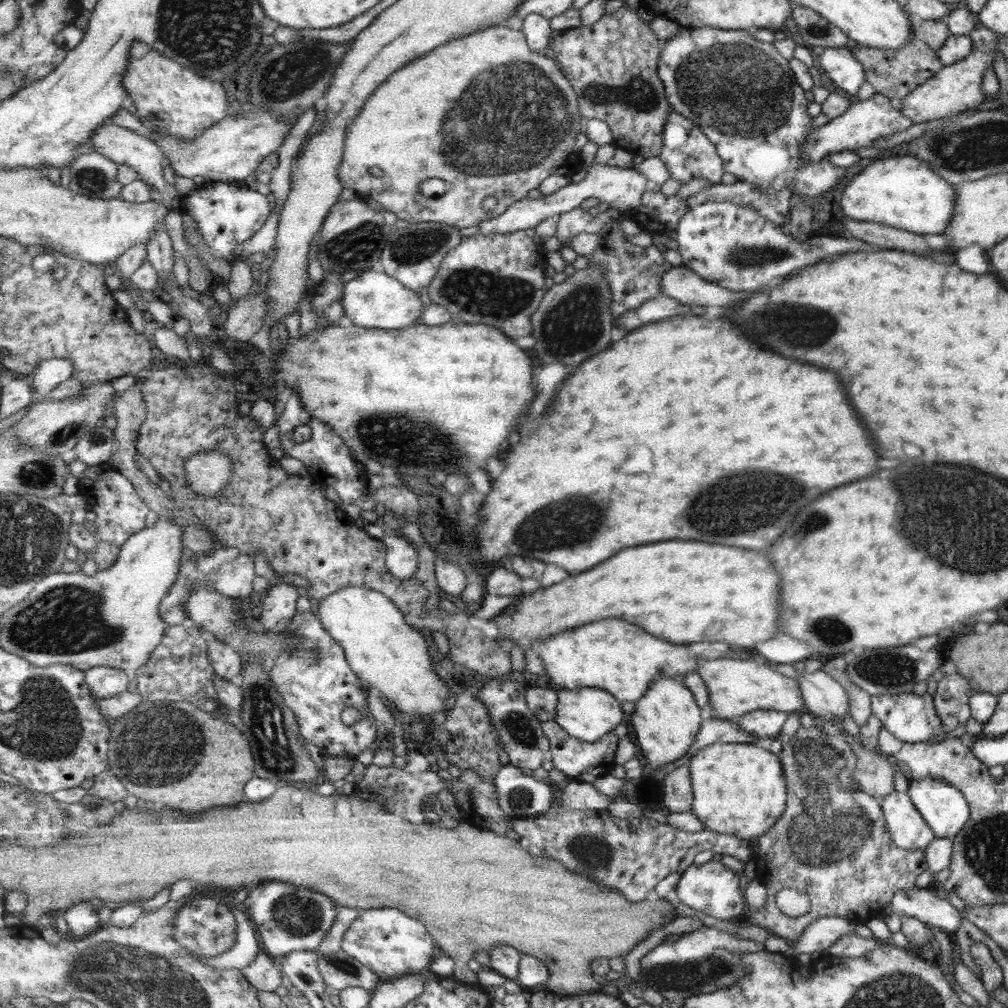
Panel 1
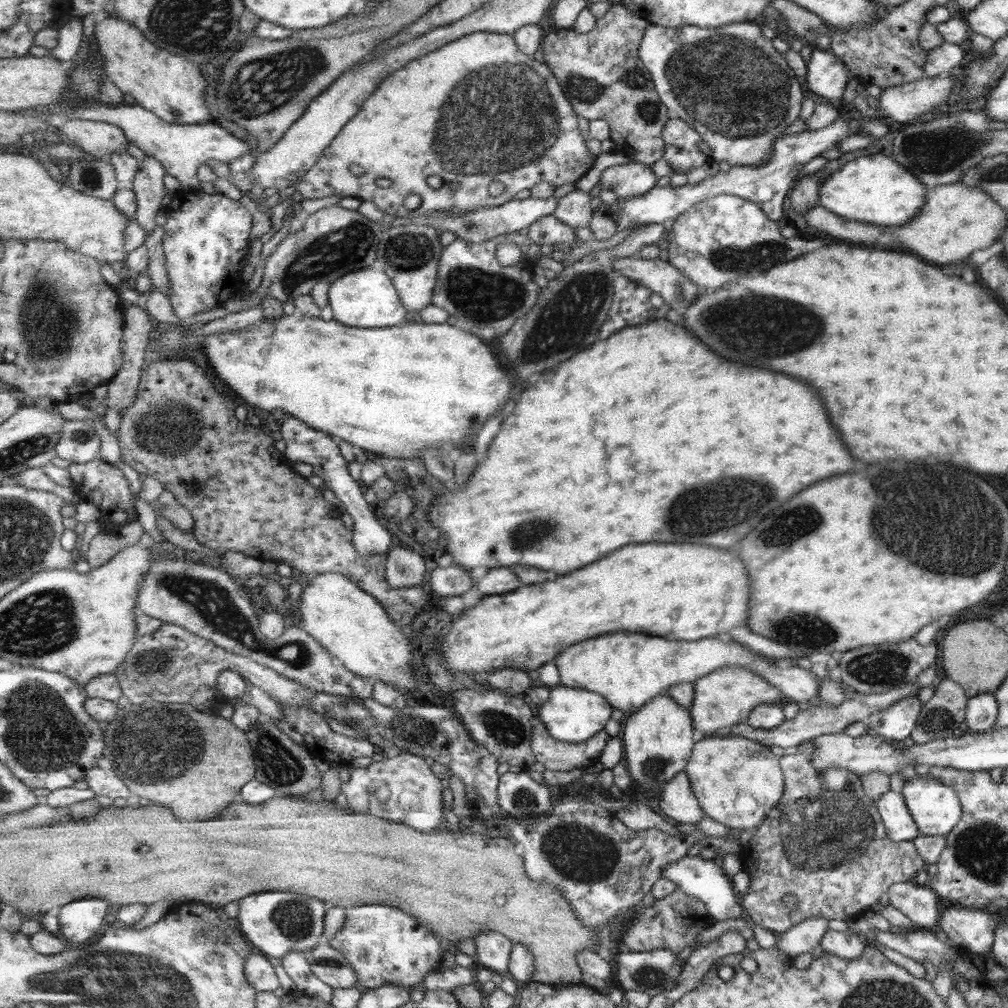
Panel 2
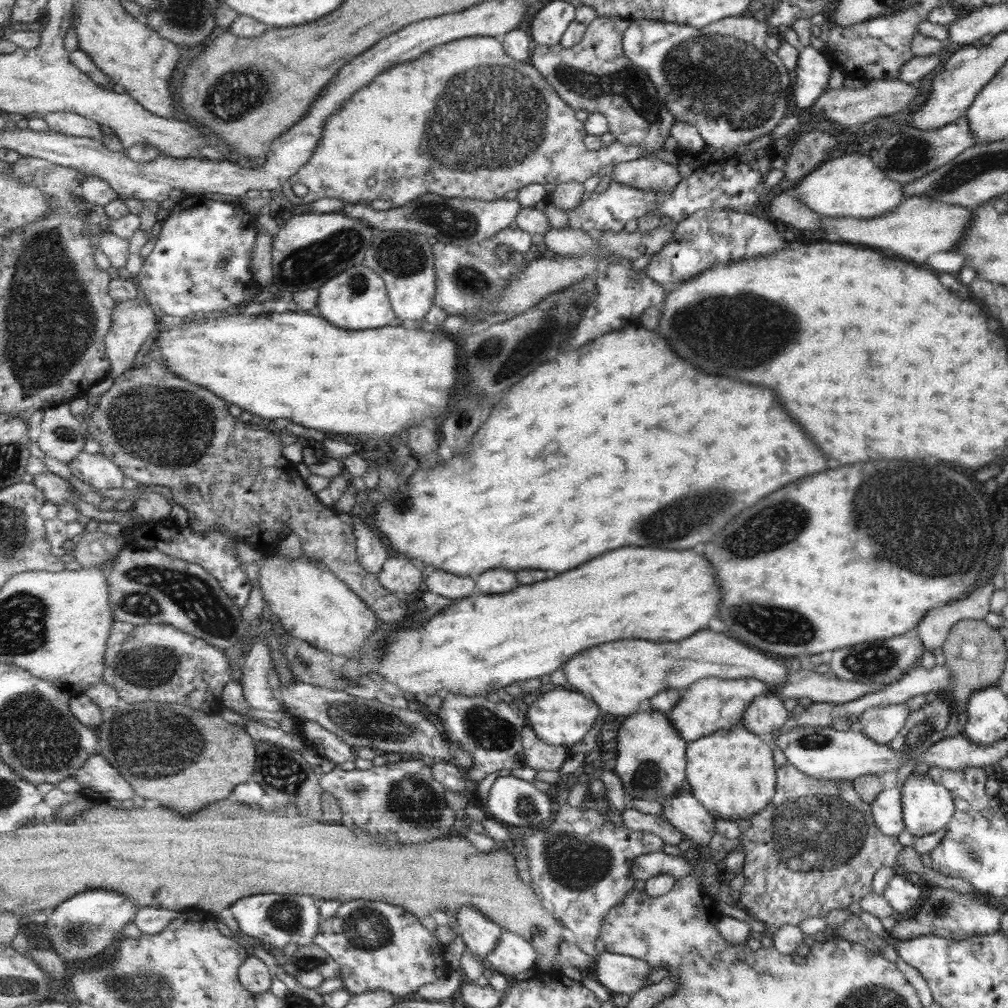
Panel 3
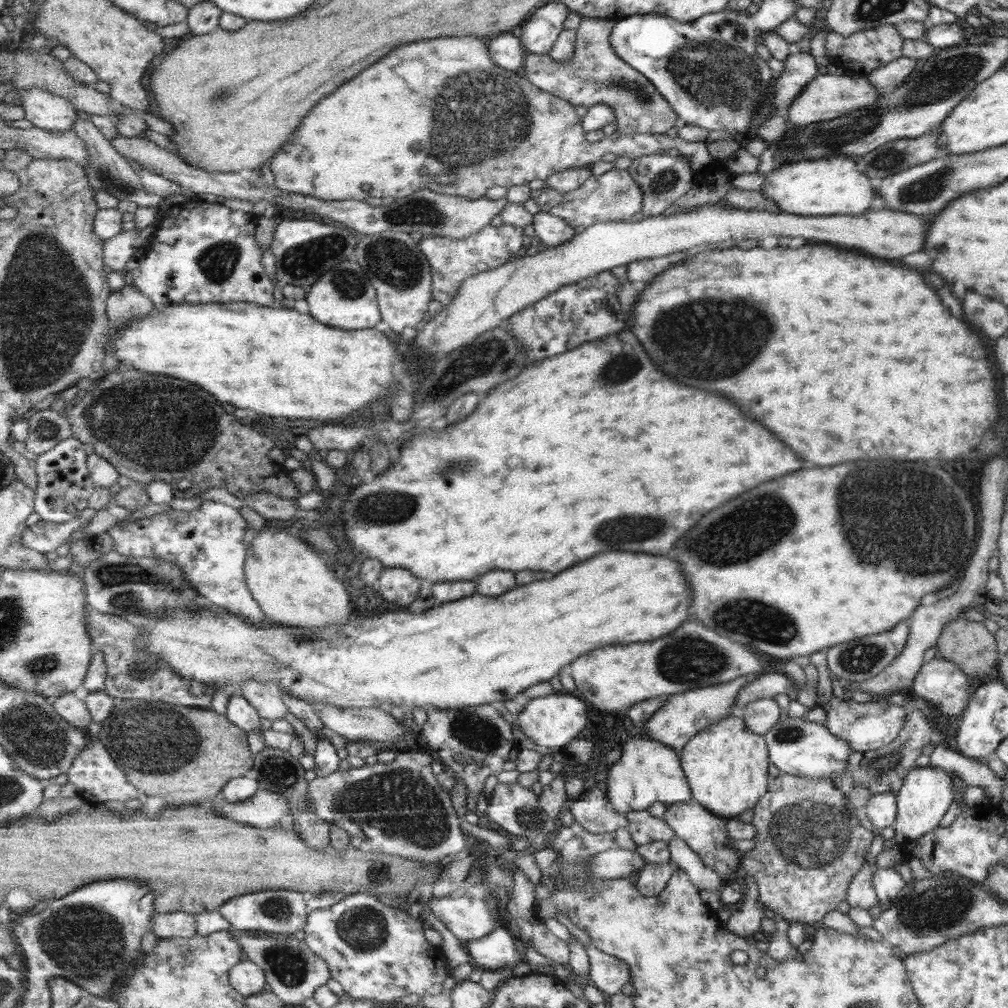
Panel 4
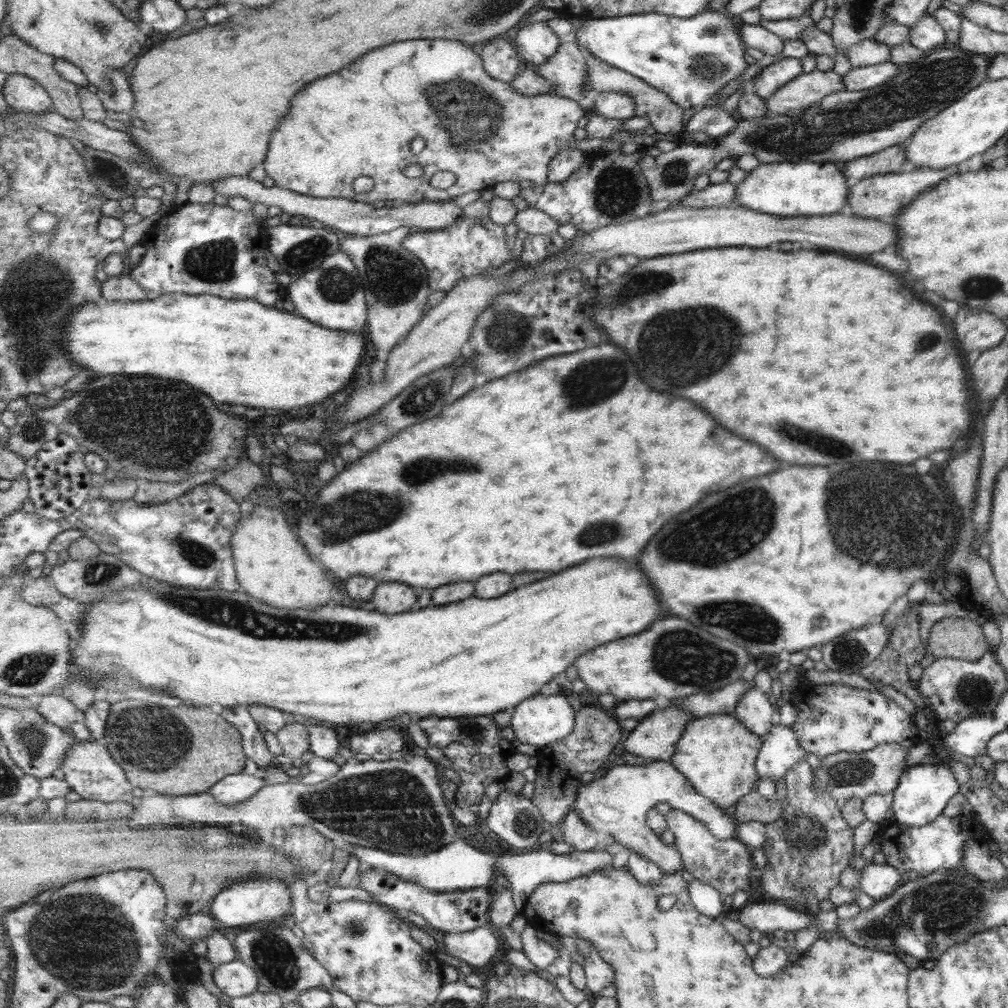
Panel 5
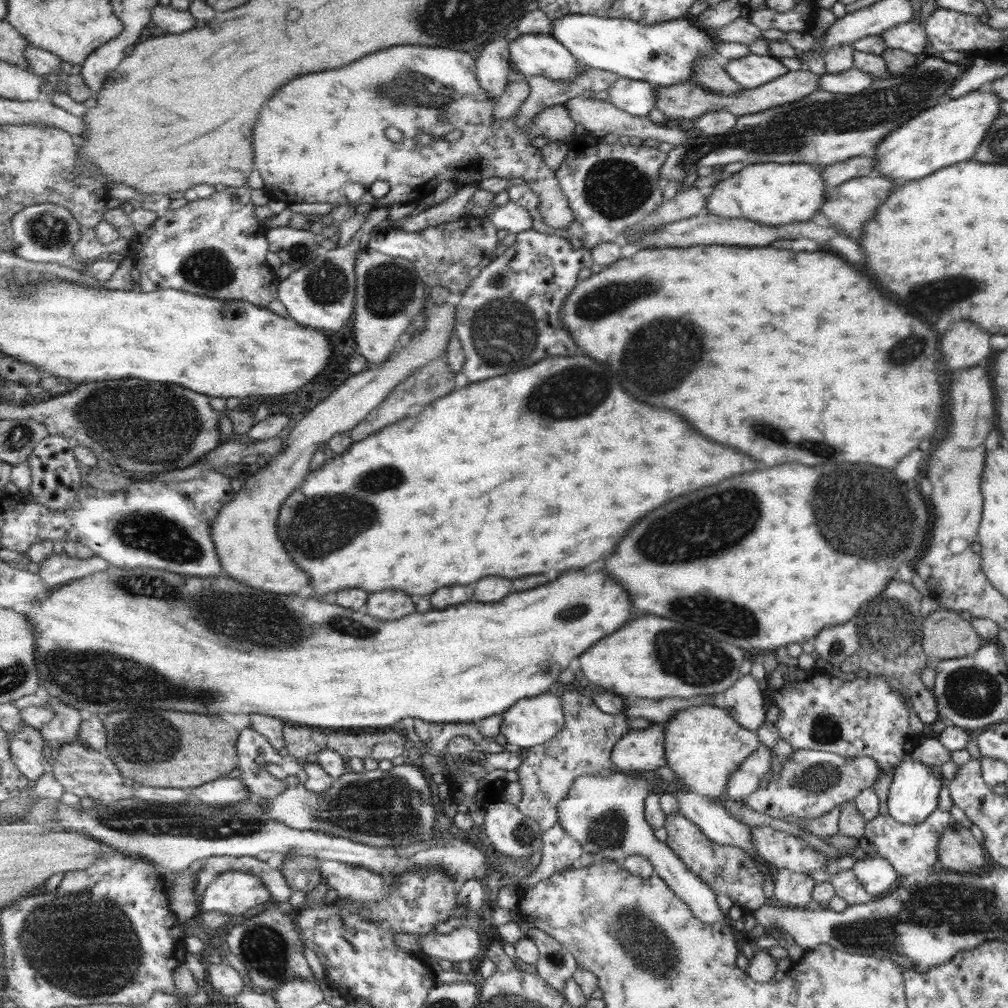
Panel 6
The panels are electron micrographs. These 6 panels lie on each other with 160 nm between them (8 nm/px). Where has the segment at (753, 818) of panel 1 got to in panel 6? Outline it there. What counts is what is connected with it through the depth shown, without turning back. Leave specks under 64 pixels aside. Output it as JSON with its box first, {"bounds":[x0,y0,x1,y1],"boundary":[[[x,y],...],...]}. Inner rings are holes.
{"bounds":[665,705,758,797],"boundary":[[[714,705],[679,710],[679,714],[667,723],[667,728],[665,749],[669,769],[686,789],[705,796],[723,797],[729,776],[758,748],[755,732],[745,730],[729,712]]]}

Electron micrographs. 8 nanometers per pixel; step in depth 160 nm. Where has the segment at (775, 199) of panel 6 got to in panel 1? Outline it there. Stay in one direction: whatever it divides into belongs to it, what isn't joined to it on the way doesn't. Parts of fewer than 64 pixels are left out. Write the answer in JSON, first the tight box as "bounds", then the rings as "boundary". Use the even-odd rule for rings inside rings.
{"bounds":[837,156,954,236],"boundary":[[[879,156],[845,183],[837,204],[843,215],[854,220],[877,222],[919,236],[942,235],[953,216],[954,186],[913,156]]]}

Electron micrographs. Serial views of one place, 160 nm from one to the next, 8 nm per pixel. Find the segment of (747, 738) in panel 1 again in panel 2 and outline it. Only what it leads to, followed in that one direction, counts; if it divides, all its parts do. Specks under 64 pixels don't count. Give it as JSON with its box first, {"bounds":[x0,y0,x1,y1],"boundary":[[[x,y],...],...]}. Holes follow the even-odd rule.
{"bounds":[723,683,917,751],"boundary":[[[913,683],[903,686],[903,688],[889,689],[880,694],[857,693],[855,696],[851,696],[851,698],[847,698],[847,700],[844,699],[839,706],[831,706],[822,702],[819,706],[805,705],[801,706],[799,712],[797,712],[791,720],[785,720],[785,722],[781,722],[781,725],[775,726],[773,729],[768,729],[767,731],[753,729],[745,722],[742,722],[734,725],[731,730],[727,731],[723,736],[738,736],[753,739],[762,746],[777,746],[785,751],[790,751],[793,748],[797,748],[797,746],[801,745],[805,740],[810,740],[821,734],[842,733],[849,724],[860,722],[873,712],[888,708],[891,704],[895,704],[897,701],[905,699],[905,697],[915,696],[917,688],[916,684]]]}

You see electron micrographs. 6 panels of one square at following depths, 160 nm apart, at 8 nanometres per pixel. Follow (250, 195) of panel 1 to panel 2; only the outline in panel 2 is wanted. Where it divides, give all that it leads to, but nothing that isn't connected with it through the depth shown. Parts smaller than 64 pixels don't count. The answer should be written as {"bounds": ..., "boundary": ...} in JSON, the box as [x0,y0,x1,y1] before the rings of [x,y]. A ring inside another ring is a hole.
{"bounds":[161,188,253,323],"boundary":[[[209,188],[197,190],[193,194],[179,190],[167,200],[166,209],[167,222],[161,229],[161,233],[164,236],[162,245],[167,257],[167,271],[169,271],[171,281],[168,297],[181,323],[181,320],[191,318],[199,312],[207,312],[207,310],[223,306],[244,286],[241,273],[248,265],[253,216],[239,200],[232,200]]]}

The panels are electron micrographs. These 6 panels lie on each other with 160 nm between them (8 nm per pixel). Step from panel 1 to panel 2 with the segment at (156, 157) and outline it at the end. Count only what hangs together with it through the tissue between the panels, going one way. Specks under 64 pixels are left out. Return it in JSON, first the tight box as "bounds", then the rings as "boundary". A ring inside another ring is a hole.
{"bounds":[58,119,131,162],"boundary":[[[75,119],[58,124],[60,130],[75,145],[107,162],[113,153],[124,153],[127,143],[131,143],[124,130],[113,123]]]}

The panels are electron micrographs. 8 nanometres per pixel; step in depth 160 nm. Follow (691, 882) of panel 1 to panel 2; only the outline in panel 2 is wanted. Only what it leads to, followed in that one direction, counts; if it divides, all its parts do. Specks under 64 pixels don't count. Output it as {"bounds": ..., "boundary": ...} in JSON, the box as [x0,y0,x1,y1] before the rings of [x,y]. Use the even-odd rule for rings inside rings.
{"bounds":[663,854,744,921],"boundary":[[[709,854],[691,855],[677,862],[672,862],[664,868],[663,877],[676,882],[683,892],[698,898],[704,902],[709,909],[709,914],[717,921],[729,920],[729,918],[744,919],[744,912],[741,908],[735,892],[731,887],[731,877],[724,873],[719,859]]]}

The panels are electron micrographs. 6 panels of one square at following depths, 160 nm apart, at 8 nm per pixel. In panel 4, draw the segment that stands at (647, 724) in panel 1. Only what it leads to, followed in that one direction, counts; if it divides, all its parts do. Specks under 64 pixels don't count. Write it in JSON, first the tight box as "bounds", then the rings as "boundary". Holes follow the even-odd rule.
{"bounds":[606,731,694,814],"boundary":[[[645,731],[631,741],[624,739],[618,744],[622,750],[621,758],[612,764],[606,779],[608,799],[617,812],[629,814],[632,810],[648,810],[656,802],[671,805],[694,799],[688,775],[682,766],[681,752],[650,738]]]}

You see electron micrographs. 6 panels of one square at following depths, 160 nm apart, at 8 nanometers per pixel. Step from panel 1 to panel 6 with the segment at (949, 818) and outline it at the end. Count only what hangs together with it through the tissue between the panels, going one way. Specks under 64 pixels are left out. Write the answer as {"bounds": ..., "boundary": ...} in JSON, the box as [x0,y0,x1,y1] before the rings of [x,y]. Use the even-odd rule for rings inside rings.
{"bounds":[887,756,943,824],"boundary":[[[906,756],[893,769],[893,778],[887,792],[887,814],[899,824],[920,824],[935,810],[937,794],[943,782],[937,770]]]}

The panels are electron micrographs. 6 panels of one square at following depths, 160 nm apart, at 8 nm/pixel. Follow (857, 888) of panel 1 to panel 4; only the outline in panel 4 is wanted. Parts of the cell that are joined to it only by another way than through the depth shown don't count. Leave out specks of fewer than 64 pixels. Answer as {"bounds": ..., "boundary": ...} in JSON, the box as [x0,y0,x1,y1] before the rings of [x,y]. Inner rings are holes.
{"bounds":[741,773,874,925],"boundary":[[[779,773],[768,785],[768,792],[752,806],[751,812],[754,844],[751,850],[743,853],[741,868],[754,880],[759,906],[773,918],[820,925],[823,915],[836,910],[837,904],[845,900],[849,881],[862,864],[867,863],[867,849],[874,835],[845,809],[841,791],[830,780],[822,778]]]}

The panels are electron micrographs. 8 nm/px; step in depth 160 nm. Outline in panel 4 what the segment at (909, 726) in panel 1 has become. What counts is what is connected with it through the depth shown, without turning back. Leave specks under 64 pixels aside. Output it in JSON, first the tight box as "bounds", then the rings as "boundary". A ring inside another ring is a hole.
{"bounds":[823,692,908,752],"boundary":[[[836,692],[829,703],[823,706],[825,710],[825,729],[831,735],[847,742],[851,751],[866,752],[867,750],[878,750],[884,745],[889,744],[901,731],[903,722],[908,714],[906,706],[895,706],[887,703],[881,698],[873,699],[865,704],[853,702],[848,696]]]}

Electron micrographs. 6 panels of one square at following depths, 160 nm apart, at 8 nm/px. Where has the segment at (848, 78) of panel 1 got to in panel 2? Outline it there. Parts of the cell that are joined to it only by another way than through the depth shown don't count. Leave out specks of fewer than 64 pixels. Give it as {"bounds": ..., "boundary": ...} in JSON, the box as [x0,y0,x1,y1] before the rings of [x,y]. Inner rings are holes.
{"bounds":[804,48,848,100],"boundary":[[[812,48],[804,74],[806,90],[809,94],[823,97],[823,100],[840,99],[847,85],[847,71],[848,68],[835,55]]]}

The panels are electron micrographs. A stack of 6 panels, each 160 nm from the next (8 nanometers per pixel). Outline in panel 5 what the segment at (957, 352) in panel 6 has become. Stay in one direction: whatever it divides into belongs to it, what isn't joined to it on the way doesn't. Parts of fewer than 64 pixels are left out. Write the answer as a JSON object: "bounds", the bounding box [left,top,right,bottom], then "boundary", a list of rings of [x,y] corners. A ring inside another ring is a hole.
{"bounds":[953,306,1007,352],"boundary":[[[961,306],[957,316],[953,318],[953,332],[963,352],[971,352],[971,350],[981,352],[1003,341],[1001,336],[1005,336],[1007,330],[993,314],[985,314]]]}

